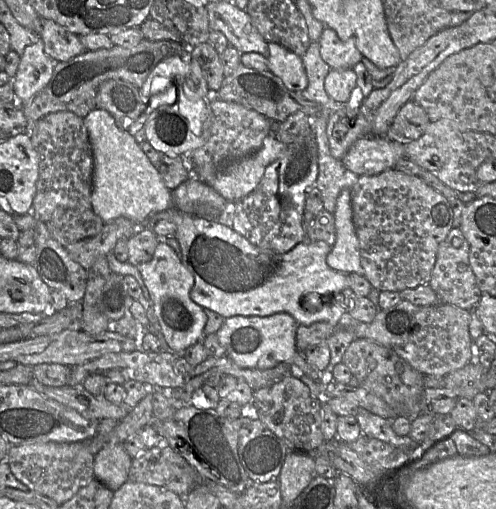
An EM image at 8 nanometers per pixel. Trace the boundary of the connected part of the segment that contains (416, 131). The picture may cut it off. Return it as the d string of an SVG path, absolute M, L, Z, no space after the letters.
M409 101L399 109L386 137L401 143L417 140L424 134L429 122L424 109L414 101Z

